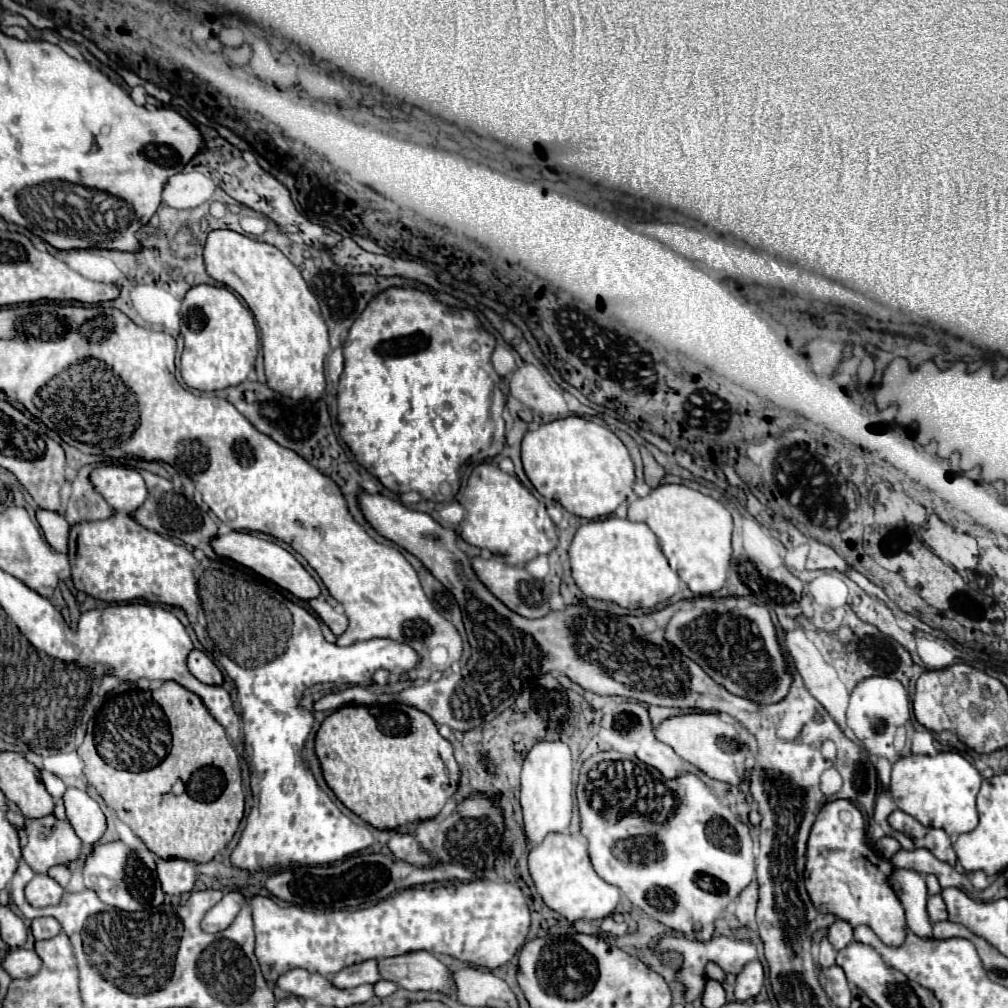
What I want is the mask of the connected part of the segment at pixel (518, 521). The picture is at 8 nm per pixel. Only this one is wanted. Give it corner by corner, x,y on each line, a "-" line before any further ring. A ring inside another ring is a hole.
483,462
473,470
473,478
465,490
467,514
461,524
461,538
477,548
487,548
480,549
479,556
483,560
497,560
509,566
525,568
537,580
540,578
540,573
541,576
548,577
546,576
548,570
543,566
550,563
550,555
543,554
549,554
557,546
557,534
555,534
555,526
547,518
547,512
537,510
537,504
539,504
537,498
525,486
521,486
517,476
505,474
497,464

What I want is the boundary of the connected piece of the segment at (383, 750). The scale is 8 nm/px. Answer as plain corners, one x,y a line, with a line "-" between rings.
399,702
335,710
317,730
315,754
335,796
379,830
435,818
453,794
453,780
459,774
453,748
439,736
433,720
425,712

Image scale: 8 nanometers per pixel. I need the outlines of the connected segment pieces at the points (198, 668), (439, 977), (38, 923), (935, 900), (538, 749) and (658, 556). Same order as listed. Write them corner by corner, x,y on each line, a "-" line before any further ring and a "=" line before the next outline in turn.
191,650
187,664
189,664
189,672
197,680
201,680
203,684
209,684
209,686
221,686
223,684
221,670
207,658
207,654
203,654
199,650
=
411,952
405,956
379,960
379,972
385,980
405,990
431,990
455,996
453,970
429,952
=
35,918
35,920
31,920
29,928
31,928
35,940
53,938
61,932
61,924
55,918
=
939,894
929,896
929,900
927,900
927,914
929,914
929,920
931,920
933,924
947,918
947,910
945,910
943,898
941,898
=
537,742
525,756
521,772
521,806
525,818
525,834
531,846
541,844
549,832
567,832
573,816
573,758
563,742
=
611,516
579,526
569,546
569,562
571,576
585,596
615,602
629,610
655,610
659,604
677,594
679,587
687,587
677,570
663,556
657,538
647,524
631,522
627,518
621,520

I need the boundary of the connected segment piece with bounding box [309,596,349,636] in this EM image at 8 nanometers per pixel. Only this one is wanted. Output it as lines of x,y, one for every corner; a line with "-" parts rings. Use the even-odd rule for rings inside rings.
321,596
309,600
309,606
319,614
319,618
331,628
331,632
333,632
335,636
341,636
341,634
347,630
347,624
349,624
347,616
335,612
335,610
333,610

